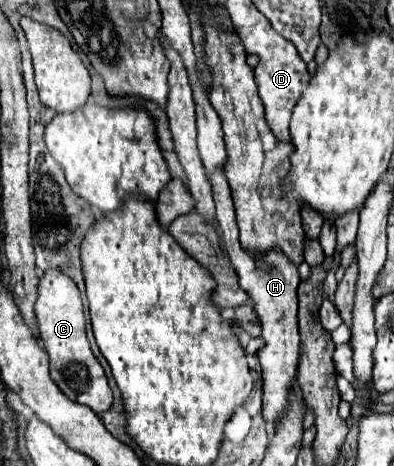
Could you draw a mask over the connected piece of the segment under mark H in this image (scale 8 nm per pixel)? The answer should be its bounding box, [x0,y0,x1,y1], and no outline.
[208,169,300,421]

